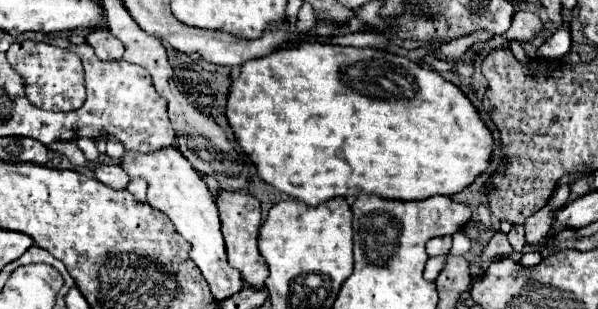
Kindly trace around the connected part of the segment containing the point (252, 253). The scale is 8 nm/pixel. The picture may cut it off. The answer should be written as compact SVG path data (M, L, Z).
M222 190L216 196L218 196L218 210L220 210L222 234L224 234L224 242L226 242L228 264L242 274L244 286L254 288L254 290L262 290L264 280L268 278L268 266L258 250L260 202L246 192L232 192L232 190Z

